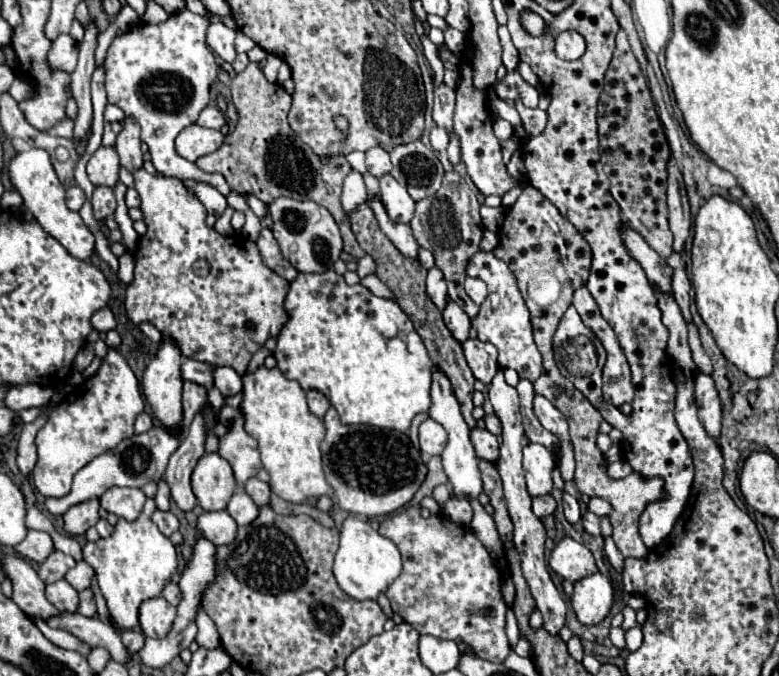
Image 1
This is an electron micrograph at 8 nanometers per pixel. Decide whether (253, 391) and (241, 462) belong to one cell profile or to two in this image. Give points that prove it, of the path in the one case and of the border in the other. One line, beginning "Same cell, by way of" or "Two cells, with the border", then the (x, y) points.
Two cells, with the border (240, 408), (244, 412), (246, 433), (254, 437), (258, 442), (263, 465), (262, 470)

